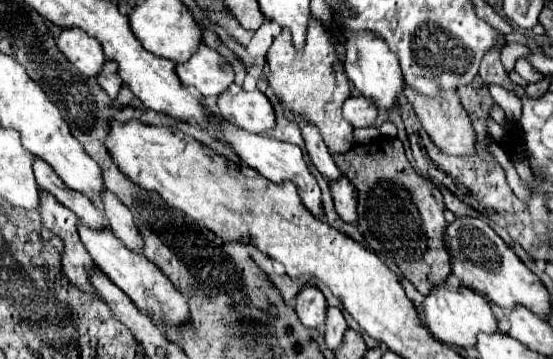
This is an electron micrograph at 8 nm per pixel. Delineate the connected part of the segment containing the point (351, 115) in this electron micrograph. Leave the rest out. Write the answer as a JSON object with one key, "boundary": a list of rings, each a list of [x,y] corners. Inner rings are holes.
{"boundary":[[[356,96],[356,98],[348,98],[342,106],[342,116],[354,126],[354,128],[362,128],[362,126],[372,126],[378,110],[374,108],[374,104],[370,104],[370,100],[366,100],[364,96]]]}

